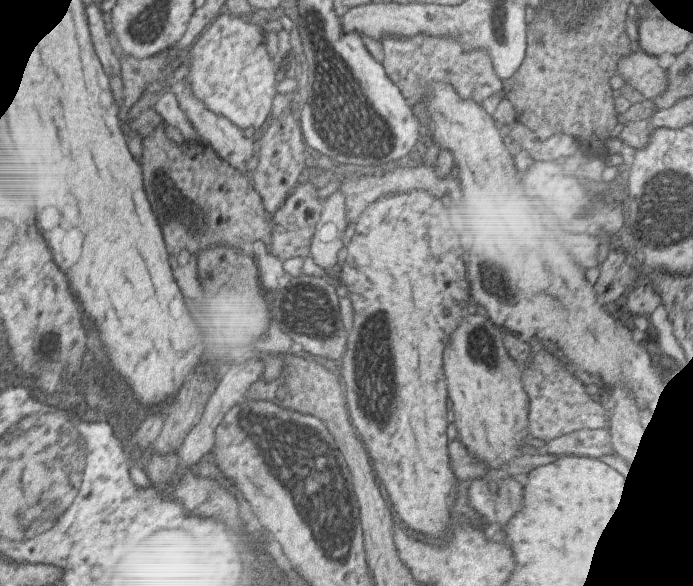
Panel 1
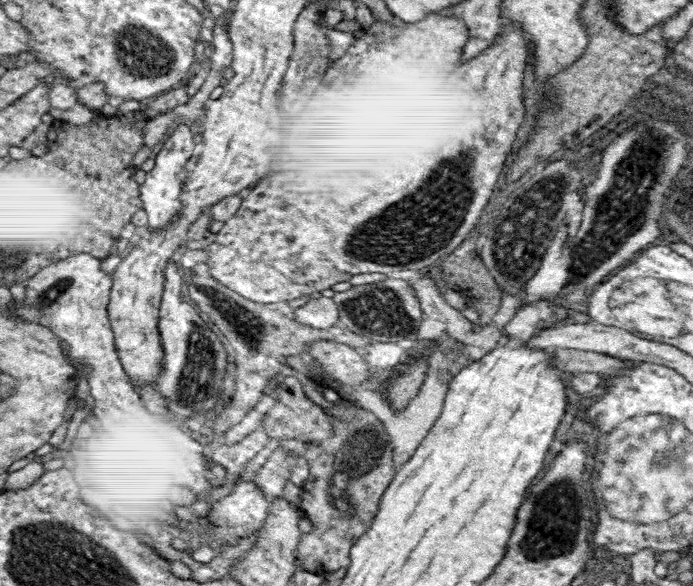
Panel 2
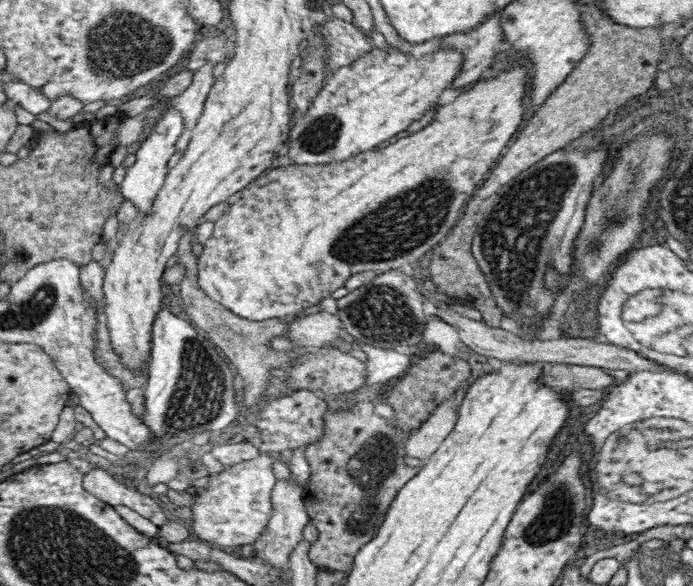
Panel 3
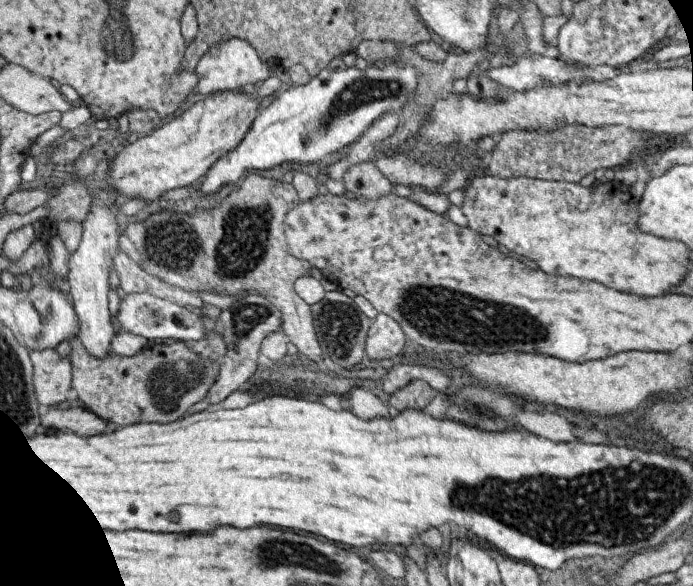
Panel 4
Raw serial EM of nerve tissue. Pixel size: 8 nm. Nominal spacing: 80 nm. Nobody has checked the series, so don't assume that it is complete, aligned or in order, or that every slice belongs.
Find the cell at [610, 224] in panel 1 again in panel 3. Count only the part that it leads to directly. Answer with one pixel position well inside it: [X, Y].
[143, 179]

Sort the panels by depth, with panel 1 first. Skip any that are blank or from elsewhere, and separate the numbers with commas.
1, 3, 2, 4

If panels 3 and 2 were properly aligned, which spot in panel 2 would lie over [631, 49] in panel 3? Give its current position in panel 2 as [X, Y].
[618, 59]

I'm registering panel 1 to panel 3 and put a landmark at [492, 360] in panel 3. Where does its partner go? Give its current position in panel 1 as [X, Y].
[224, 373]

